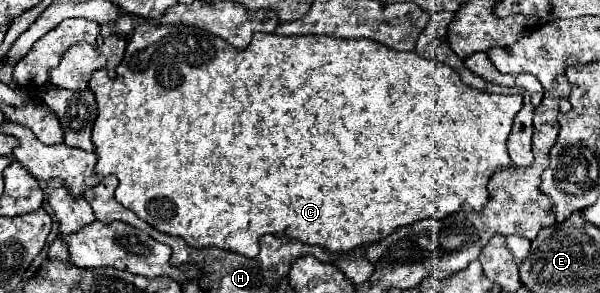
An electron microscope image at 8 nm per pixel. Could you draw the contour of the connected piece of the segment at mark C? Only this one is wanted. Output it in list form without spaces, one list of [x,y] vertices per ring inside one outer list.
[[[137,22],[135,24],[135,34],[131,36],[131,42],[127,42],[127,50],[125,50],[125,56],[121,60],[121,76],[117,78],[109,78],[105,70],[97,70],[89,82],[89,88],[93,90],[95,98],[97,98],[97,106],[99,106],[99,114],[97,114],[97,120],[95,120],[95,126],[93,126],[93,144],[95,144],[95,154],[97,154],[97,164],[95,164],[95,172],[97,176],[109,176],[109,174],[115,174],[119,178],[119,186],[115,190],[115,198],[121,206],[129,208],[131,212],[135,212],[141,220],[145,220],[147,224],[151,224],[153,228],[157,228],[159,232],[165,232],[165,234],[171,234],[171,236],[179,236],[183,238],[189,246],[193,248],[203,248],[203,246],[217,246],[217,248],[223,248],[223,250],[229,250],[229,252],[237,252],[237,254],[243,254],[247,258],[255,258],[259,254],[259,238],[263,234],[287,234],[289,238],[297,238],[305,244],[317,244],[317,246],[323,246],[331,252],[349,252],[357,246],[363,246],[363,244],[371,244],[371,242],[379,242],[383,238],[387,238],[391,232],[395,232],[397,228],[401,226],[407,226],[407,224],[413,224],[417,220],[423,220],[423,218],[435,218],[435,220],[443,220],[455,212],[461,210],[463,204],[469,204],[475,212],[481,210],[489,198],[489,192],[487,192],[487,182],[489,178],[495,174],[497,168],[509,168],[511,166],[511,160],[507,156],[507,146],[505,146],[505,140],[511,132],[511,124],[513,124],[513,118],[515,114],[521,110],[523,106],[523,96],[519,94],[511,94],[511,96],[499,96],[499,94],[489,94],[489,92],[481,92],[481,90],[473,90],[469,88],[467,84],[461,82],[461,78],[457,76],[457,72],[453,68],[449,68],[447,64],[441,64],[441,62],[435,62],[435,60],[429,60],[429,58],[421,58],[417,56],[415,52],[397,52],[397,50],[391,50],[379,42],[373,42],[373,40],[343,40],[343,38],[329,38],[329,36],[277,36],[277,34],[255,34],[251,44],[245,48],[245,50],[235,50],[233,46],[229,46],[223,38],[219,36],[213,36],[201,28],[195,28],[195,26],[183,26],[183,24],[161,24],[161,26],[153,26],[151,22]]]

